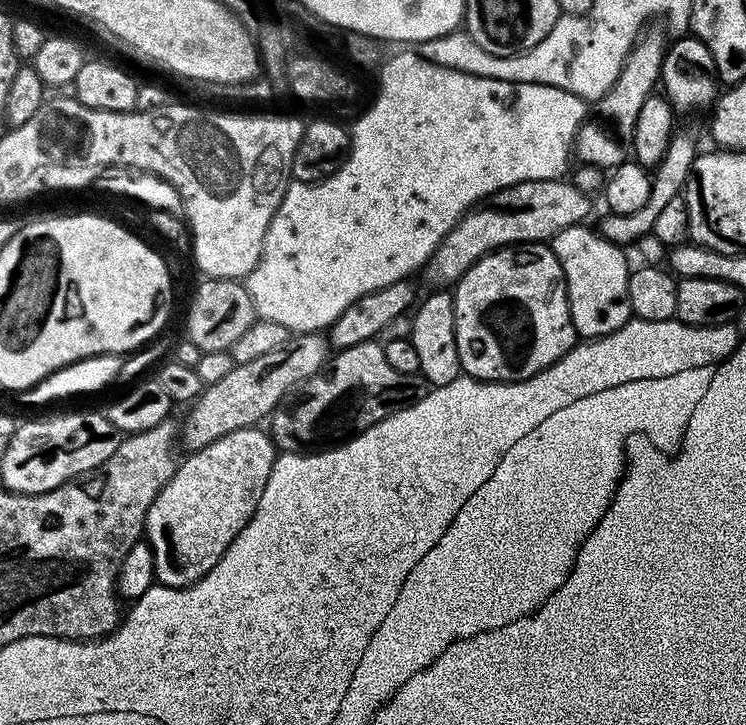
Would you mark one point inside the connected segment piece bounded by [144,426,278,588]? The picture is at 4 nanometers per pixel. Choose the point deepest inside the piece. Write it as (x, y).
(207, 502)

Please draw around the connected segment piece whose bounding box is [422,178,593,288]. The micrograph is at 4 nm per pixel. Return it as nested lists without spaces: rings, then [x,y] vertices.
[[[567,179],[531,180],[503,188],[491,198],[467,212],[448,232],[435,254],[431,256],[422,272],[431,282],[431,287],[446,288],[455,285],[462,274],[474,266],[488,252],[507,248],[510,244],[534,244],[551,241],[558,230],[566,226],[583,224],[592,212],[593,197],[578,190]]]

